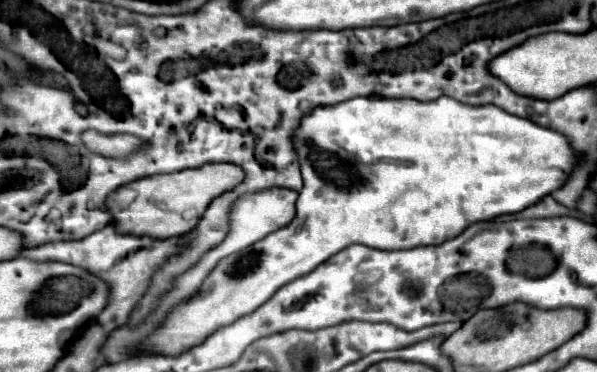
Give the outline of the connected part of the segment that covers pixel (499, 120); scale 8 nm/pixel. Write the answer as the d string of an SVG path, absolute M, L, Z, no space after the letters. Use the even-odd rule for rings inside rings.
M360 96L332 108L316 108L302 118L294 146L304 176L294 220L250 248L224 258L204 280L200 292L174 308L164 326L140 346L140 352L176 356L192 348L192 344L200 344L216 328L254 312L278 288L312 272L318 264L352 244L378 250L442 244L456 238L474 222L522 212L562 188L578 164L578 154L560 132L512 116L496 106L466 106L448 96L432 100L432 104Z

